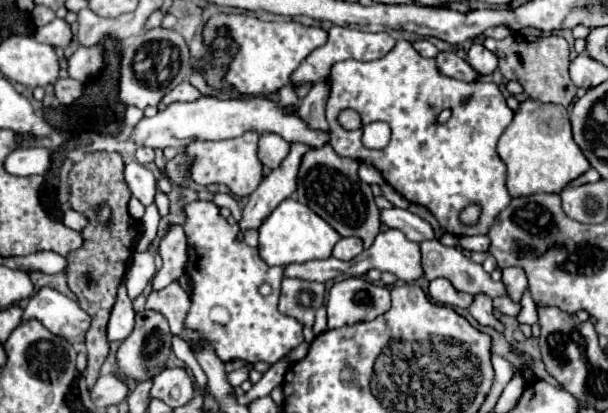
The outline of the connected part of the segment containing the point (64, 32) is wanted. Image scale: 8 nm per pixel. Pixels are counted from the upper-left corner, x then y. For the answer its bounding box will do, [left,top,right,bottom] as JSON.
[36,18,74,50]

